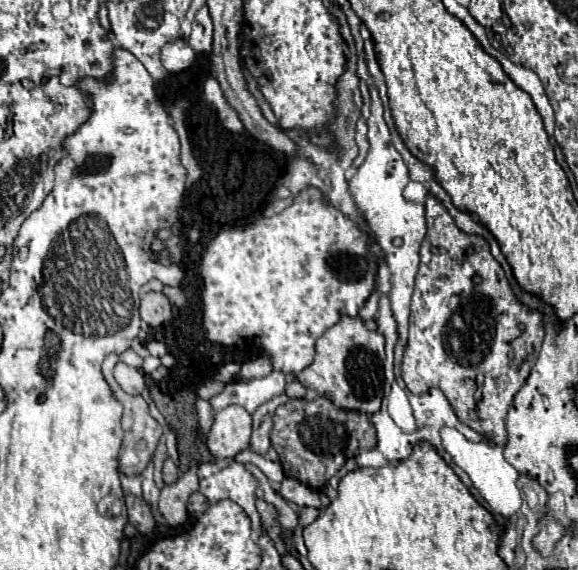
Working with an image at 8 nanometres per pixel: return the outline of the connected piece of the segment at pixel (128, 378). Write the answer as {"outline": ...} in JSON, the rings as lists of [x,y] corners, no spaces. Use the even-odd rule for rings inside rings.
{"outline":[[[118,362],[114,366],[114,378],[126,394],[142,394],[146,390],[144,374],[140,374],[136,368],[132,368],[124,362]]]}

